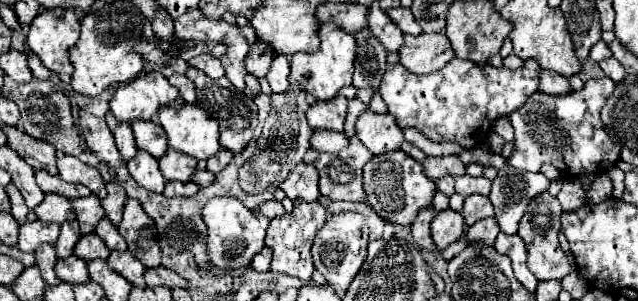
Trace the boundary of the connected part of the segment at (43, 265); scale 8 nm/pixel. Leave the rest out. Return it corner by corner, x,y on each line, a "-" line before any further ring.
43,244
35,250
35,264
39,266
41,270
41,276
47,284
59,284
61,280
57,278
55,274
55,262
57,262
57,254
55,254
55,248
51,244

